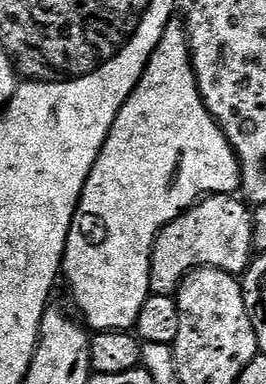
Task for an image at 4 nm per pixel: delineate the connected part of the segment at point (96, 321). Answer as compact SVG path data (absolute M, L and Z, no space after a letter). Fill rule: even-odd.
M180 20L170 21L169 26L163 31L139 83L133 88L133 94L123 103L103 147L99 151L99 159L95 159L95 167L91 167L91 175L81 192L81 198L77 204L77 210L71 223L71 231L67 235L67 247L65 248L65 260L63 262L64 280L69 280L69 289L73 292L73 301L77 304L76 312L80 320L90 330L102 333L103 331L129 331L134 328L139 319L139 311L143 311L143 303L151 295L149 284L151 283L151 251L155 239L160 235L161 229L167 227L182 213L193 208L202 197L215 193L236 194L241 187L241 164L237 162L235 151L231 143L225 138L225 133L217 125L217 121L207 111L207 107L201 98L201 92L197 86L197 76L193 70L193 57L189 53L189 34Z

